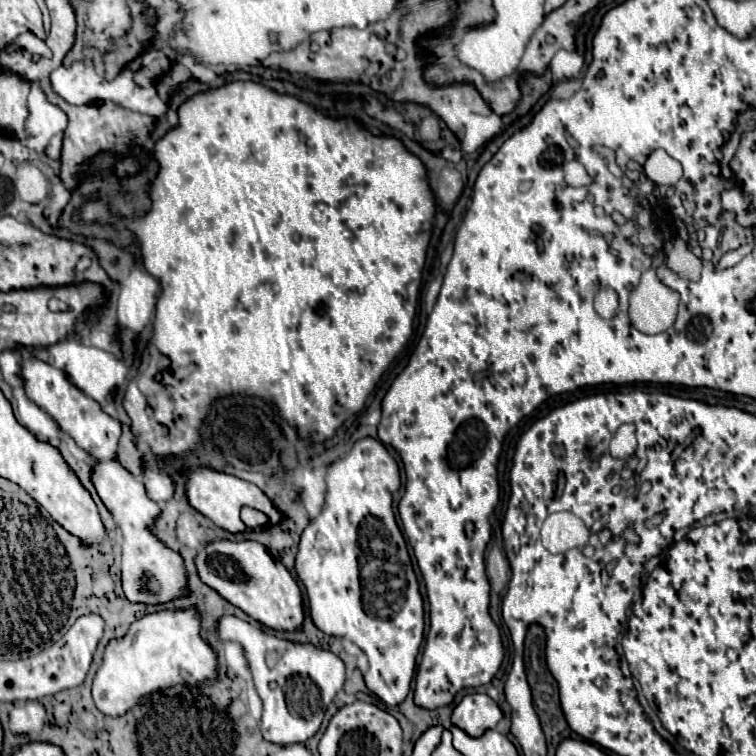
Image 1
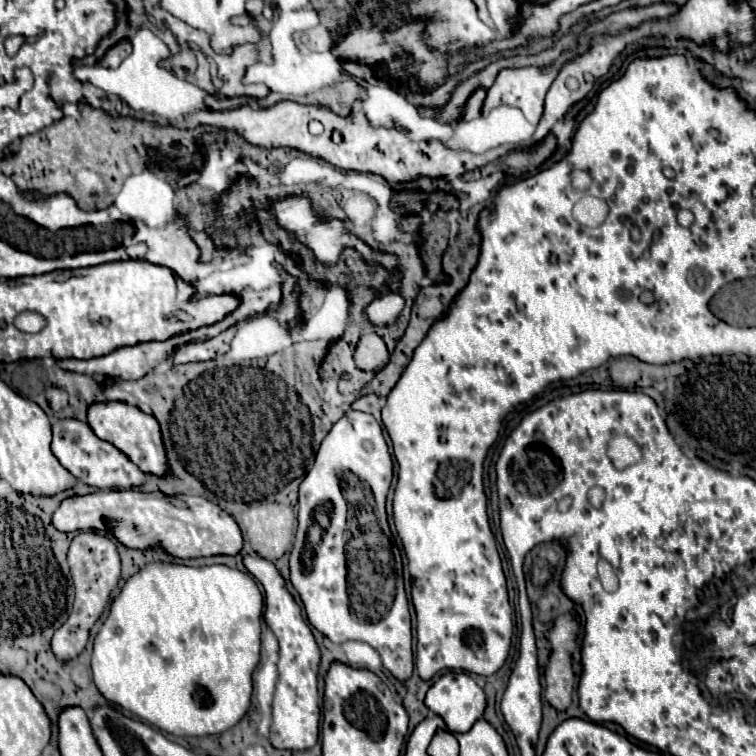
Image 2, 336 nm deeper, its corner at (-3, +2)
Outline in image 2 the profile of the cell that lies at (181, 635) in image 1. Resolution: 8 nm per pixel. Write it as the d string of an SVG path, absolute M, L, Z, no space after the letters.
M148 563L126 579L94 639L92 671L98 691L142 721L184 737L224 733L250 709L252 673L260 663L260 625L264 599L256 581L234 567Z

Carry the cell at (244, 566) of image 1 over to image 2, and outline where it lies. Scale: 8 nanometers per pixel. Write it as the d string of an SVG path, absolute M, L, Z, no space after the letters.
M136 489L72 495L66 497L52 513L52 525L66 533L92 529L98 533L112 533L130 549L148 549L160 545L170 555L180 559L210 557L218 553L236 555L242 549L242 533L236 521L208 499L194 495L170 497L164 493L142 493Z

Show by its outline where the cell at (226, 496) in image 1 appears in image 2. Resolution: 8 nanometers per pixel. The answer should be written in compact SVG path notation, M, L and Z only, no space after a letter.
M126 401L92 403L88 407L88 425L102 441L112 443L122 453L126 453L144 473L154 473L154 475L168 473L168 463L166 463L166 453L164 453L158 421L152 415L138 409L136 405L130 405Z

